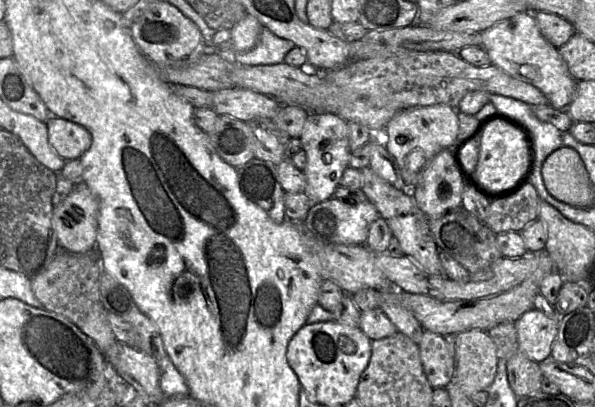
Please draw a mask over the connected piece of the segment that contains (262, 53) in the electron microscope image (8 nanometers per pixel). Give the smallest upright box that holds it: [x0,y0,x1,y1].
[228,28,296,65]

